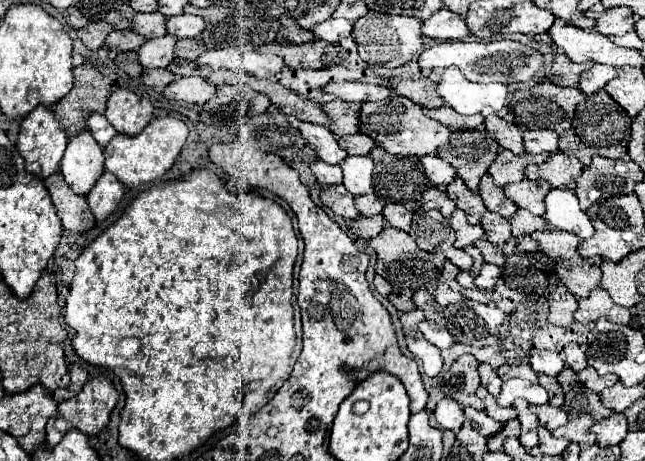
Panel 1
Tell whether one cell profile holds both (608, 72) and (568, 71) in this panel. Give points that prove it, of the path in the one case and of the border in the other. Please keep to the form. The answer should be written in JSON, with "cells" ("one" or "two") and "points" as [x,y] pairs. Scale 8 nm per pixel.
{"cells":"two","points":[[579,87],[582,72],[589,70],[589,67],[591,67],[592,64]]}

